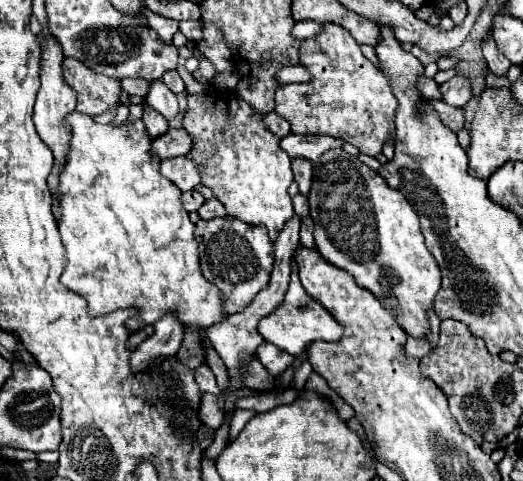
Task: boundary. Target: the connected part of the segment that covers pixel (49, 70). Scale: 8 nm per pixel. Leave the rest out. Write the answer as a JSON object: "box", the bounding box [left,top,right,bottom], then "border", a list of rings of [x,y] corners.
{"box":[33,36,75,222],"border":[[[51,36],[45,40],[45,48],[43,48],[43,56],[41,56],[41,90],[37,94],[37,102],[35,102],[35,112],[33,112],[33,122],[37,128],[37,134],[41,136],[41,140],[53,150],[55,156],[55,164],[53,170],[47,178],[47,186],[53,194],[53,216],[55,222],[61,220],[61,210],[59,210],[59,194],[57,194],[57,186],[59,186],[59,174],[61,168],[67,162],[67,154],[69,154],[69,142],[71,142],[71,128],[69,124],[65,124],[67,114],[71,114],[75,110],[75,92],[73,88],[69,88],[63,82],[61,76],[61,60],[63,60],[63,52],[57,44],[57,40],[53,40]]]}

